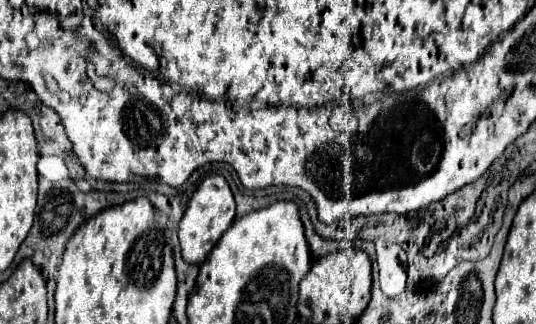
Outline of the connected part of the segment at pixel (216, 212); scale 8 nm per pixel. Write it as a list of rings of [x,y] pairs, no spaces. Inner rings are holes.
[[[218,174],[206,176],[202,180],[202,184],[198,186],[198,190],[194,192],[194,196],[190,198],[184,218],[180,220],[178,238],[180,238],[184,260],[190,264],[202,264],[208,258],[208,254],[212,252],[212,248],[218,244],[222,234],[234,222],[234,212],[236,212],[234,196],[232,196],[232,190],[230,190],[228,182],[224,180],[224,176],[218,176]]]

